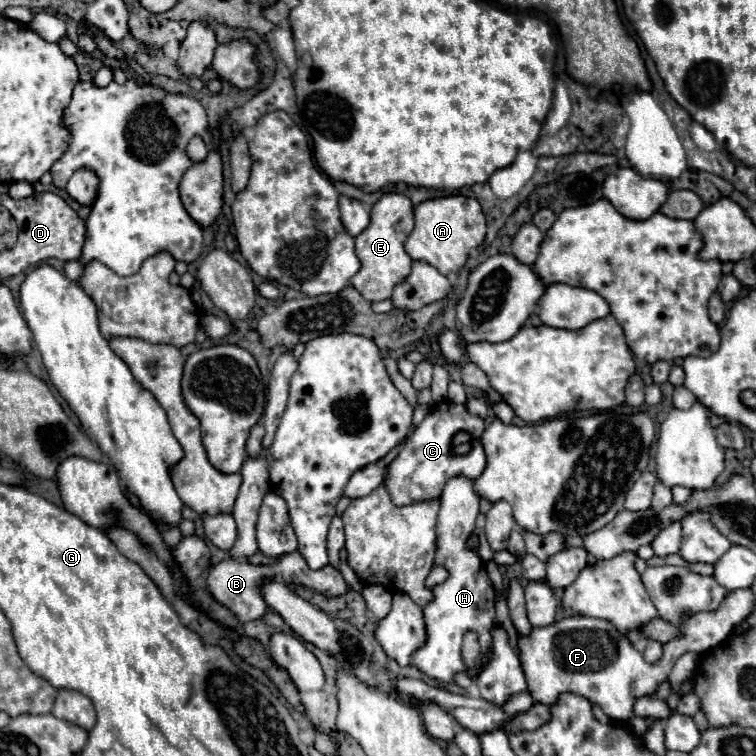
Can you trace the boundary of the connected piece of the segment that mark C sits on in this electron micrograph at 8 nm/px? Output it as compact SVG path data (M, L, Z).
M452 402L452 410L440 406L434 408L406 438L400 454L386 466L384 486L394 506L410 506L424 500L436 500L440 498L444 484L454 476L476 480L486 468L486 456L480 444L484 428L486 422L468 414L464 404Z

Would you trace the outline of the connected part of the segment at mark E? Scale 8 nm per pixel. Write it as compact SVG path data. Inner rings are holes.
M398 192L384 194L374 206L368 228L356 236L356 256L362 268L352 276L352 286L370 302L386 300L392 296L396 284L400 284L410 274L412 258L404 250L404 242L414 228L412 202Z

